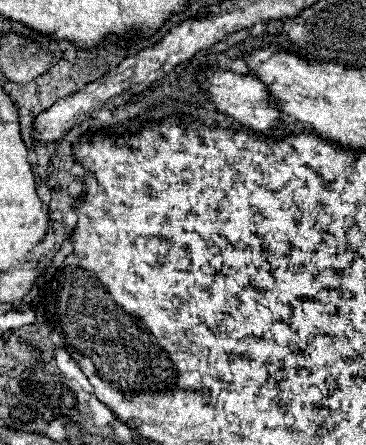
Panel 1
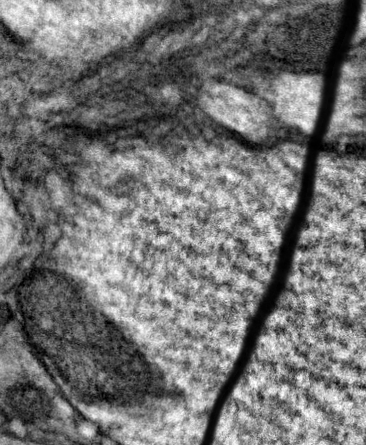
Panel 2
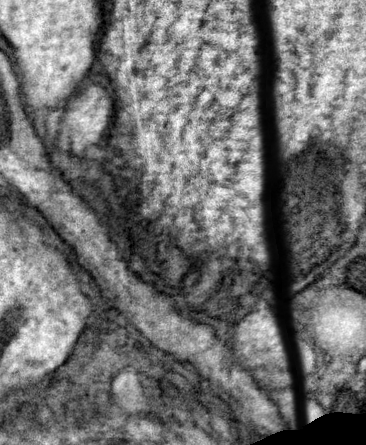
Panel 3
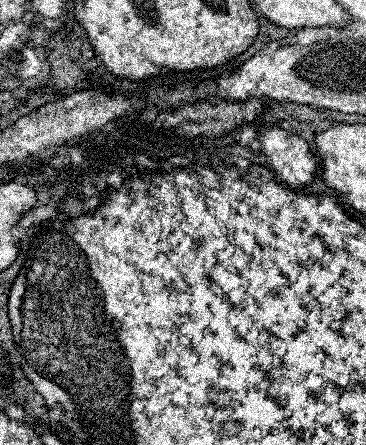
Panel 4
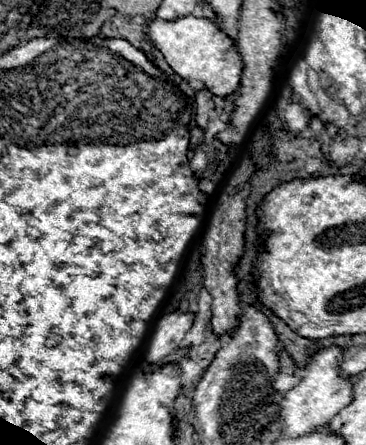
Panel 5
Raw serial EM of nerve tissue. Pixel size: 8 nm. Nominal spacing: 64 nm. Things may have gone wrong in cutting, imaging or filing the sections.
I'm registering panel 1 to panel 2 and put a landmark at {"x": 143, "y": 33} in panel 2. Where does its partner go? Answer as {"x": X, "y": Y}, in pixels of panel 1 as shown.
{"x": 163, "y": 32}

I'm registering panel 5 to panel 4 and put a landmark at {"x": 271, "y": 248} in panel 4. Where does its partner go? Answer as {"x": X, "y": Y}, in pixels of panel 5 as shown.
{"x": 126, "y": 305}

